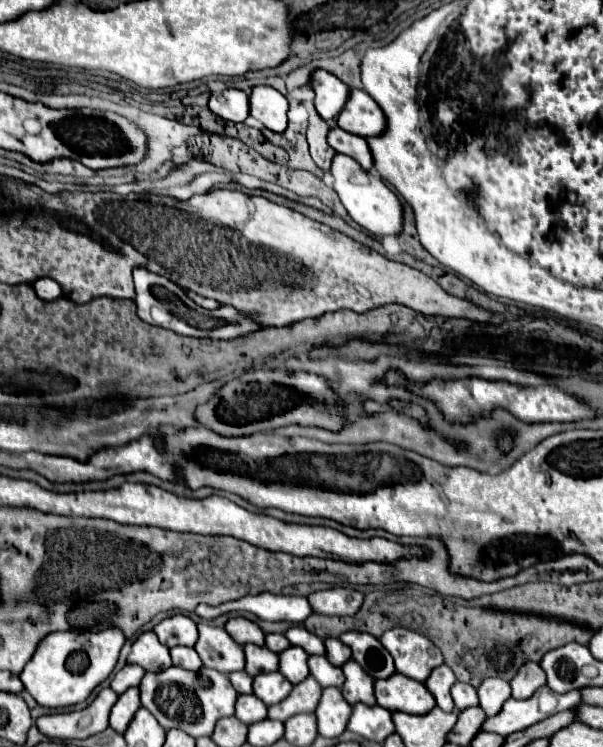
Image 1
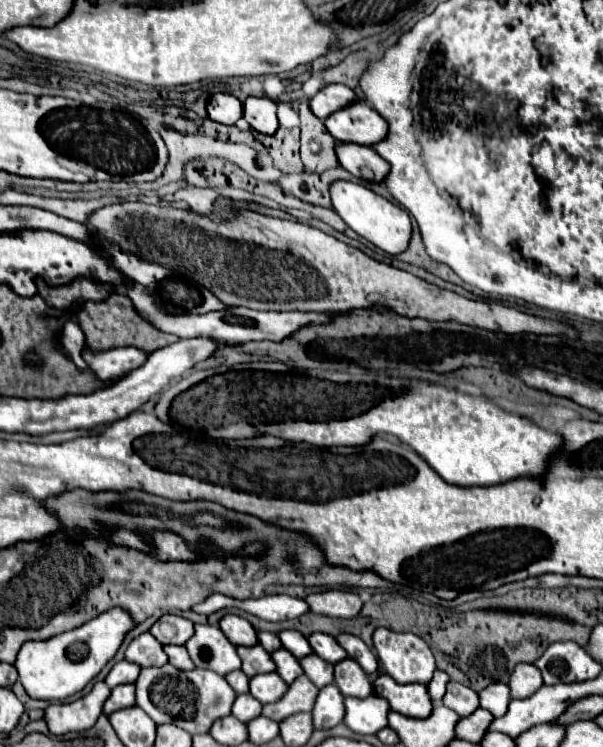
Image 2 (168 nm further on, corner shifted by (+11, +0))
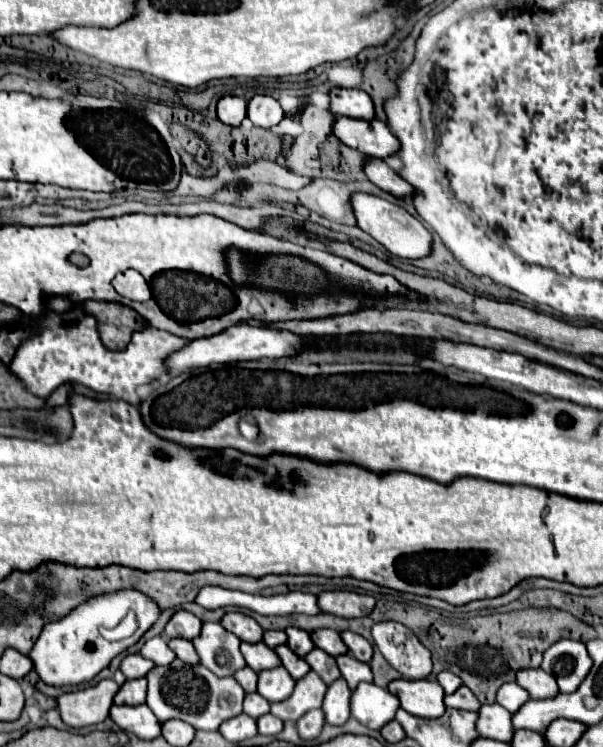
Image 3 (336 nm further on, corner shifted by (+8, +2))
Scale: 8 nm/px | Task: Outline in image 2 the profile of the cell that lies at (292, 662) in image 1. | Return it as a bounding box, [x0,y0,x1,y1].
[272,648,302,684]

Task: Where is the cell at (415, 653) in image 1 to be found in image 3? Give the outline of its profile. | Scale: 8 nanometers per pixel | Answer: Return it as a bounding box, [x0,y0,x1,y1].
[371,622,433,680]

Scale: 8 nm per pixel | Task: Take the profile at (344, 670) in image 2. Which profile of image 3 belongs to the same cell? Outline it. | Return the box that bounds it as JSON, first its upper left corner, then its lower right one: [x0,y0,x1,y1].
[337,654,373,690]

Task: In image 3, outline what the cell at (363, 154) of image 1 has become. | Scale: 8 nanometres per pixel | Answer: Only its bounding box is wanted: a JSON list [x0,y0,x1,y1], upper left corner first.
[363,156,413,198]

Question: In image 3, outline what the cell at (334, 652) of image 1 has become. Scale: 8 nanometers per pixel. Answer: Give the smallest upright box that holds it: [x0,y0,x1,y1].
[311,628,347,656]

